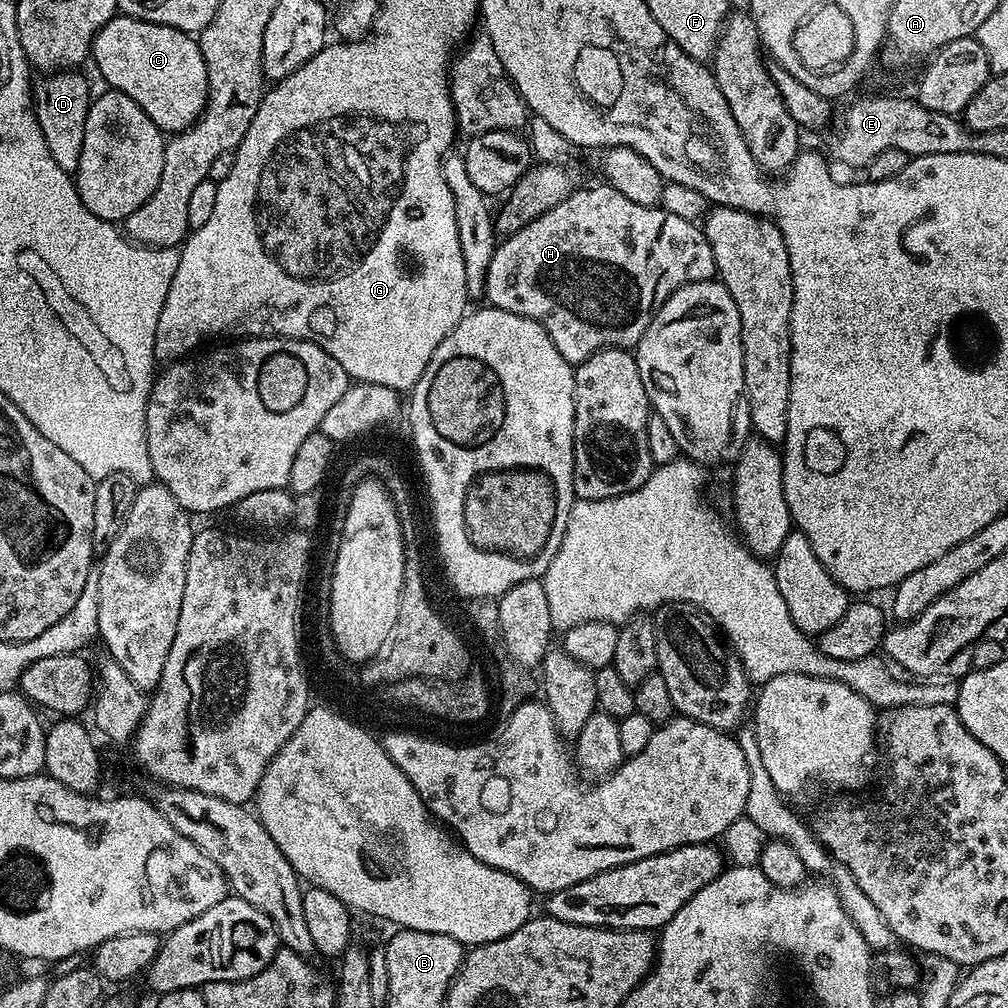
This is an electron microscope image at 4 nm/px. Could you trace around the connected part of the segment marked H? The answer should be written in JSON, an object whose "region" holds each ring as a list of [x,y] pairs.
{"region":[[[600,182],[597,188],[577,188],[513,236],[504,236],[490,258],[484,290],[491,307],[537,320],[558,346],[558,354],[575,366],[603,348],[635,349],[646,326],[674,290],[715,276],[714,254],[699,223],[678,218],[659,206],[638,206]]]}

